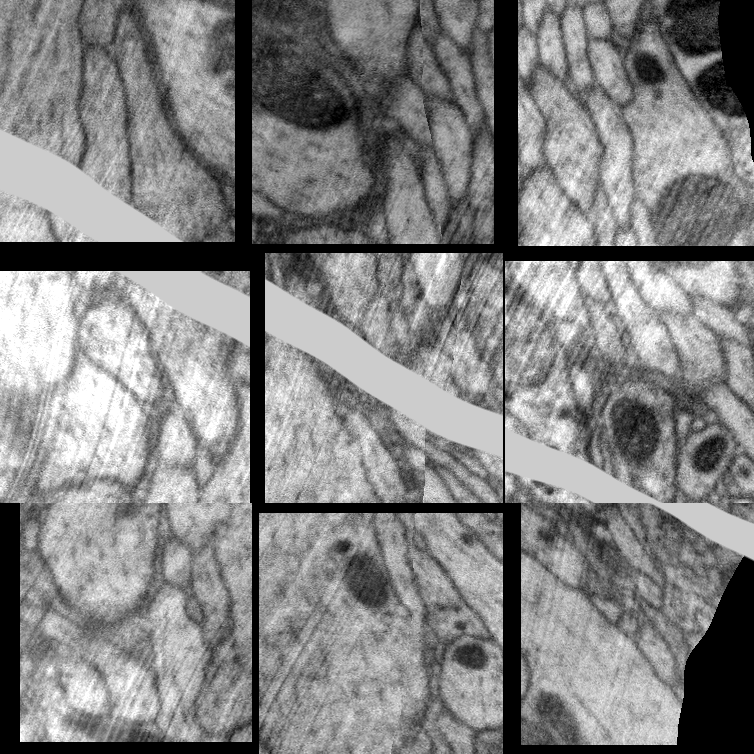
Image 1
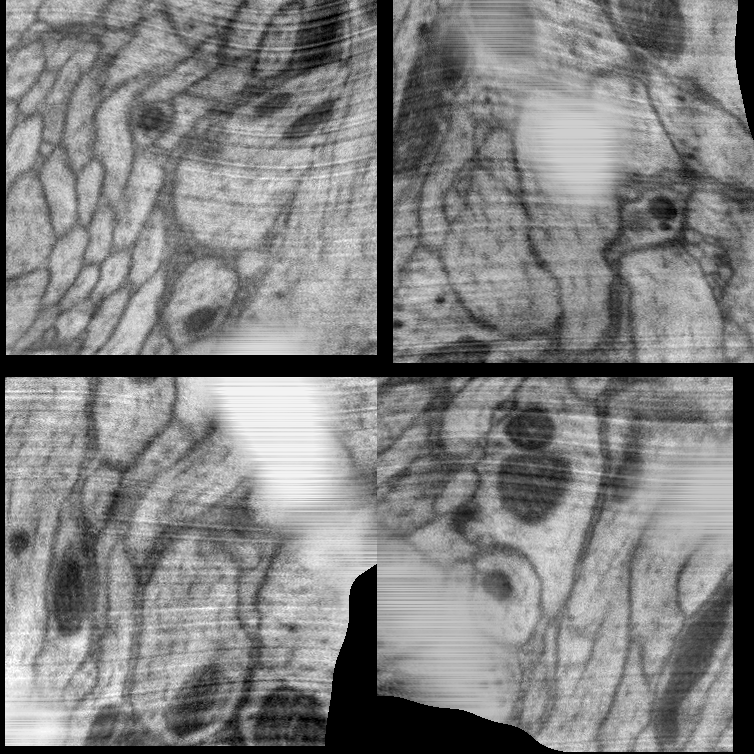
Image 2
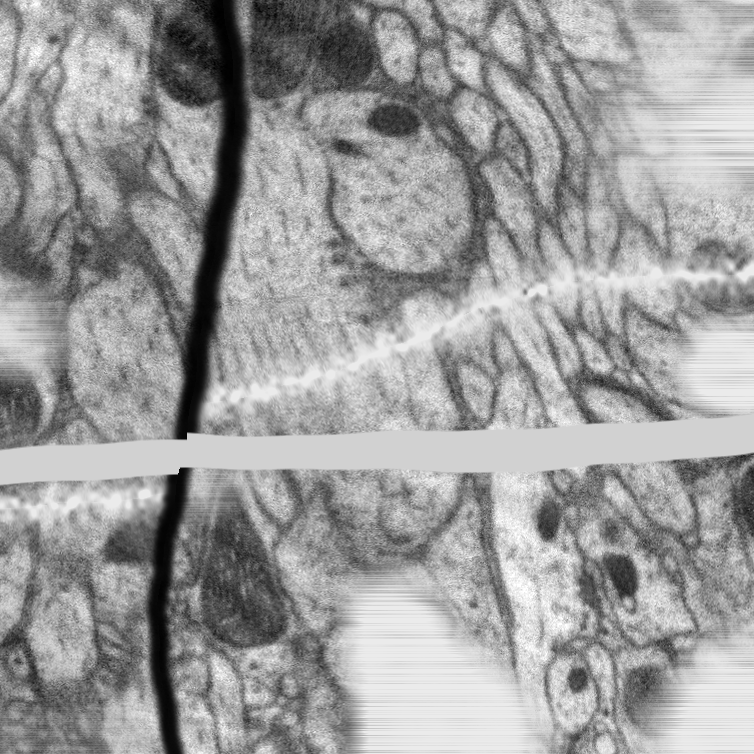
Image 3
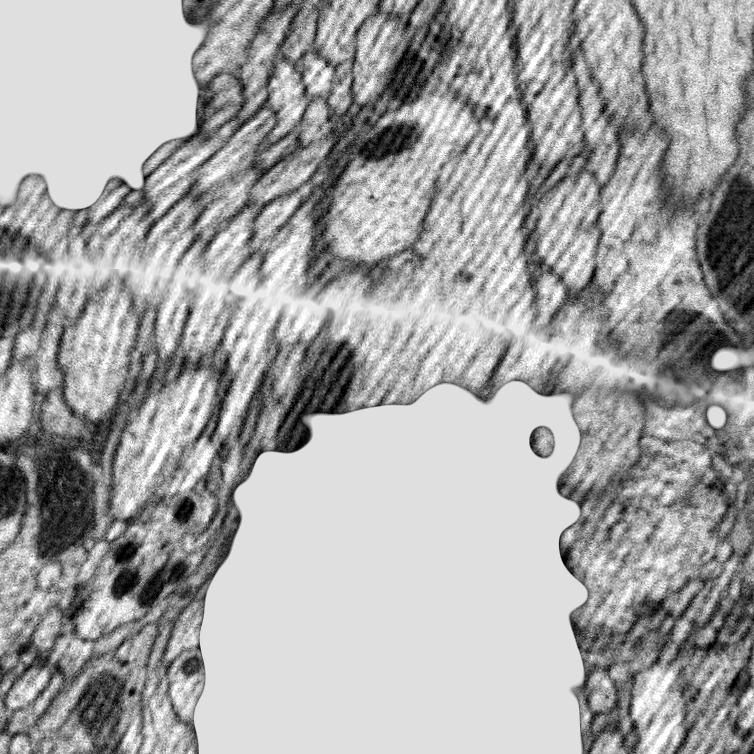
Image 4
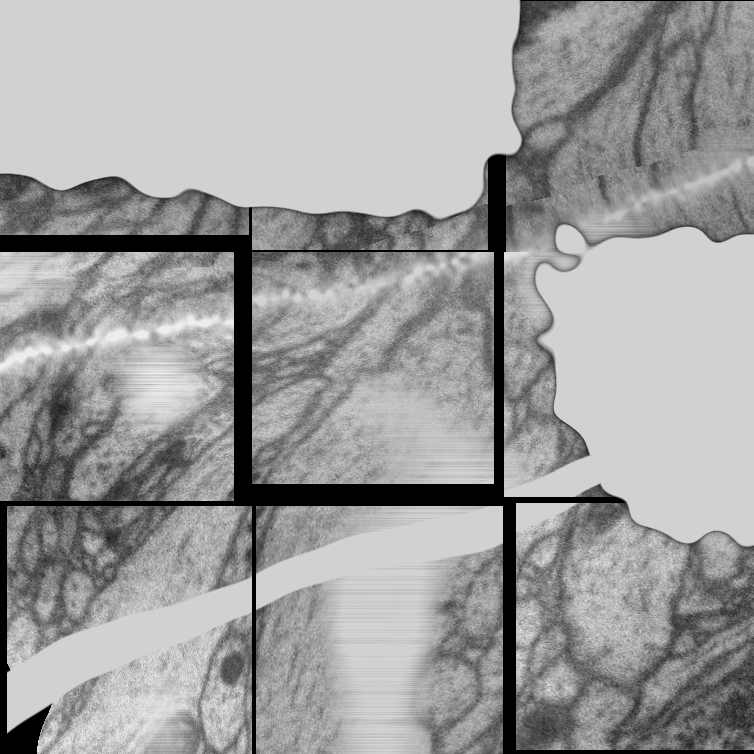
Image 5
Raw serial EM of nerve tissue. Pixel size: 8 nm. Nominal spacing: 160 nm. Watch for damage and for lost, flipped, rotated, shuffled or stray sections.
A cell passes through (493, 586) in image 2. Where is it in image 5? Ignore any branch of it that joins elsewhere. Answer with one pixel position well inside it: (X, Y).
(222, 709)

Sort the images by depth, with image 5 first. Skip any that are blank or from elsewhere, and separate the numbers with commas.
5, 1, 4, 3, 2

